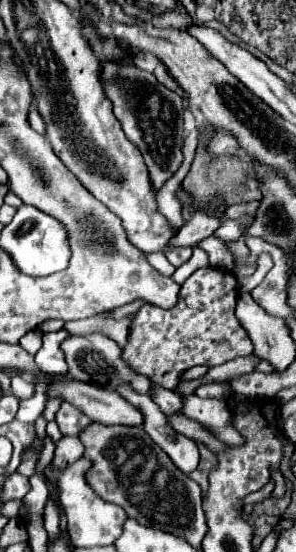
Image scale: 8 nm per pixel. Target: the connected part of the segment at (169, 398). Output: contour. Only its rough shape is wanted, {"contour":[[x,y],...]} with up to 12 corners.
{"contour":[[152,386],[150,396],[166,416],[182,414],[176,392]]}

